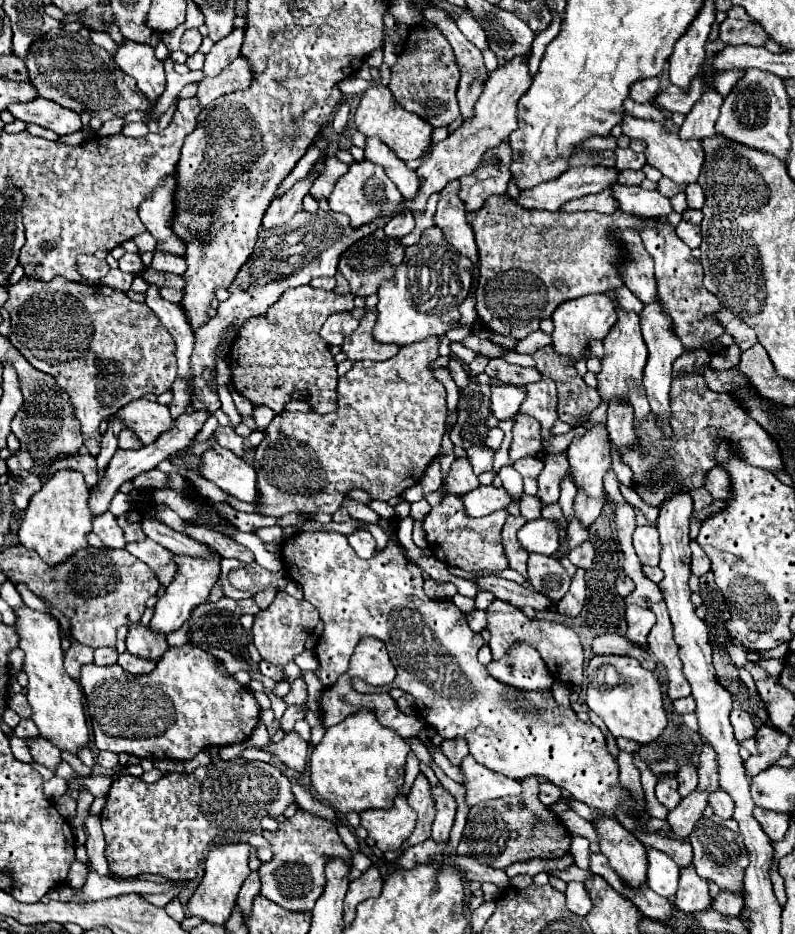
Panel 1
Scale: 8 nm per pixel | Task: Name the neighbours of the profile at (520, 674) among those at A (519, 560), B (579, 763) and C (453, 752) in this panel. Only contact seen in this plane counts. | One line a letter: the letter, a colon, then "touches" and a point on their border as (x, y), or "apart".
A: apart
B: touches (511, 686)
C: apart

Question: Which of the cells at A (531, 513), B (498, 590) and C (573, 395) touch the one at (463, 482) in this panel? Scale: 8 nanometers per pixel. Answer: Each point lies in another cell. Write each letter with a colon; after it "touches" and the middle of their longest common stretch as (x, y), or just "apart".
A: apart
B: apart
C: apart

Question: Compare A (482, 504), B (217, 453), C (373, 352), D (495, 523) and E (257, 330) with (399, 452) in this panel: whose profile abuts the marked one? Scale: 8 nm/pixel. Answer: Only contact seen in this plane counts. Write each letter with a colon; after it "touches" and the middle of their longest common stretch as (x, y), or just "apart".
A: apart
B: touches (257, 485)
C: touches (377, 360)
D: apart
E: touches (337, 401)

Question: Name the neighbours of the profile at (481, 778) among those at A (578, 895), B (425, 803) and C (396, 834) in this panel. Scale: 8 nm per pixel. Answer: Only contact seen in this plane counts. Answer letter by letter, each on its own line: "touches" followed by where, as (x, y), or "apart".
A: apart
B: apart
C: apart

